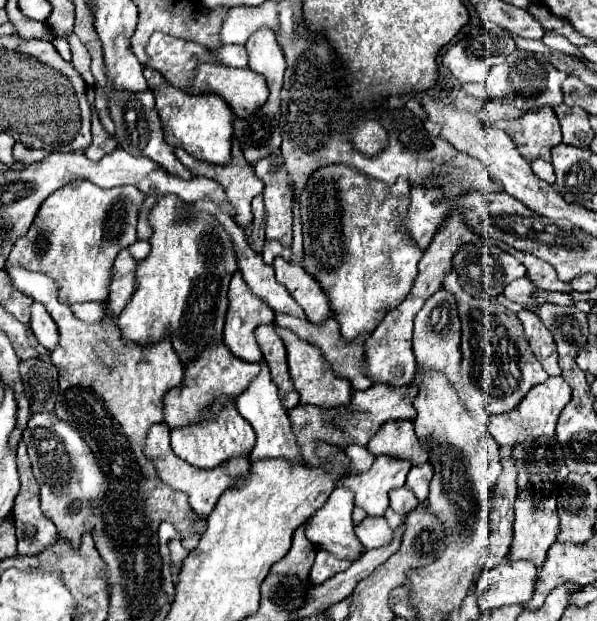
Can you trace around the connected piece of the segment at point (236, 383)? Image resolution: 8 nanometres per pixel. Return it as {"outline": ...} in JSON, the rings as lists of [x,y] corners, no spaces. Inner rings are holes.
{"outline":[[[212,342],[210,346],[206,346],[200,356],[190,360],[190,364],[186,368],[188,370],[184,370],[182,384],[178,388],[172,388],[172,392],[168,392],[162,400],[164,422],[170,428],[198,422],[202,416],[202,410],[206,406],[210,406],[214,400],[220,400],[222,394],[226,394],[228,398],[236,398],[240,392],[244,392],[248,388],[250,380],[260,372],[258,364],[236,358],[222,342],[218,342],[218,344]]]}

